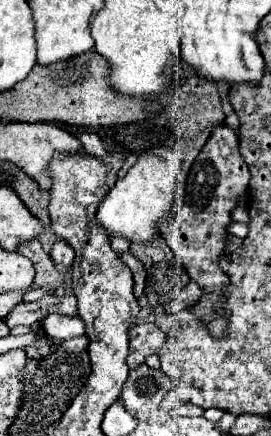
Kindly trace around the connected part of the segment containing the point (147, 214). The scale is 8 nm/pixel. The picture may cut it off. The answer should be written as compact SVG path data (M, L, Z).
M159 146L155 154L141 154L137 162L127 170L127 174L119 178L115 186L107 192L107 198L101 200L95 214L99 224L113 236L123 234L131 242L151 240L157 232L159 218L165 218L171 212L177 190L175 176L179 172L183 156L185 154L179 146Z

